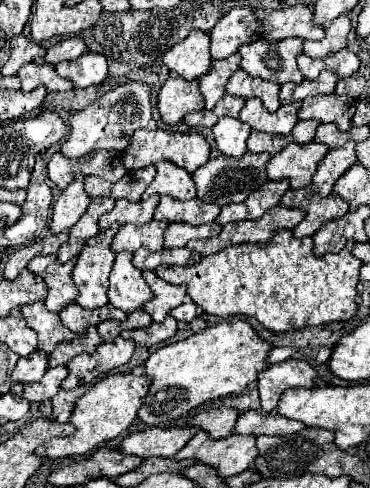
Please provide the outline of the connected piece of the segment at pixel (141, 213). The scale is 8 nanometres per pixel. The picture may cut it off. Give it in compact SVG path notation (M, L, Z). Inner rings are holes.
M151 195L149 199L137 201L137 203L131 203L127 199L117 199L115 207L99 219L99 227L105 229L113 223L145 225L147 221L153 219L153 211L155 211L157 203L159 203L159 195Z

